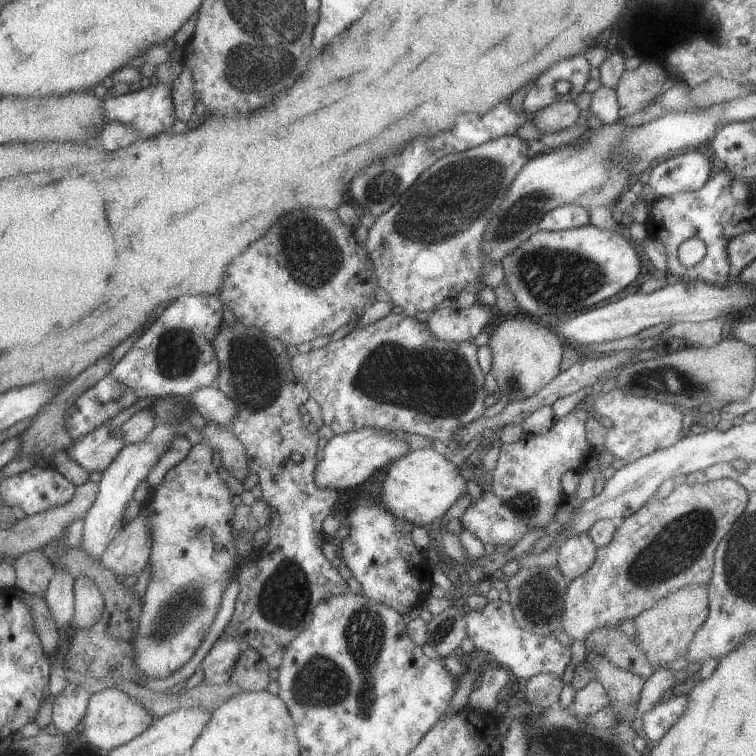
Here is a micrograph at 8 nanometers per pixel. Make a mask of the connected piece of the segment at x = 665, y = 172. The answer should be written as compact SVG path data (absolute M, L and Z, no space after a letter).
M689 150L659 162L648 175L648 184L656 197L701 188L716 167L698 151Z

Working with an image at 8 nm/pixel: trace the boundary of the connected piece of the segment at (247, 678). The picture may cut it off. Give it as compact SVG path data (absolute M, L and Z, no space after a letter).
M247 646L247 648L243 648L236 660L230 674L230 682L239 685L244 691L265 691L271 680L269 678L270 670L270 666L262 660L258 650Z

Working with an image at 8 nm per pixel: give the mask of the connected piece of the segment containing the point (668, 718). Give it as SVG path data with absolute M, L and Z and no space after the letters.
M677 692L667 702L657 701L651 710L641 716L641 731L649 745L656 743L670 729L687 705L687 696Z

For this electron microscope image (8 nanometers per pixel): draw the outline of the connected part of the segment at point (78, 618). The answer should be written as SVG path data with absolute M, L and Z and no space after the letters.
M75 577L73 585L74 615L72 624L77 629L87 629L101 616L104 598L97 585L89 578Z

